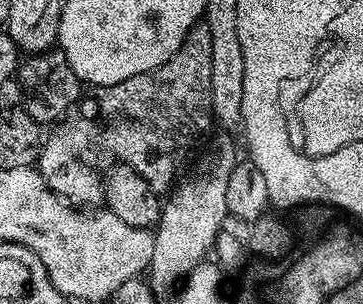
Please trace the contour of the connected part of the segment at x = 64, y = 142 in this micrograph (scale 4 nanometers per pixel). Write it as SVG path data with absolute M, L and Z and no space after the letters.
M203 21L195 24L183 45L163 65L115 85L93 87L90 92L78 102L75 113L58 122L52 128L53 136L41 144L35 166L45 178L45 186L78 209L92 208L103 199L103 174L97 167L118 159L118 164L138 171L154 191L168 192L193 146L210 134L209 126L215 123L207 25Z

